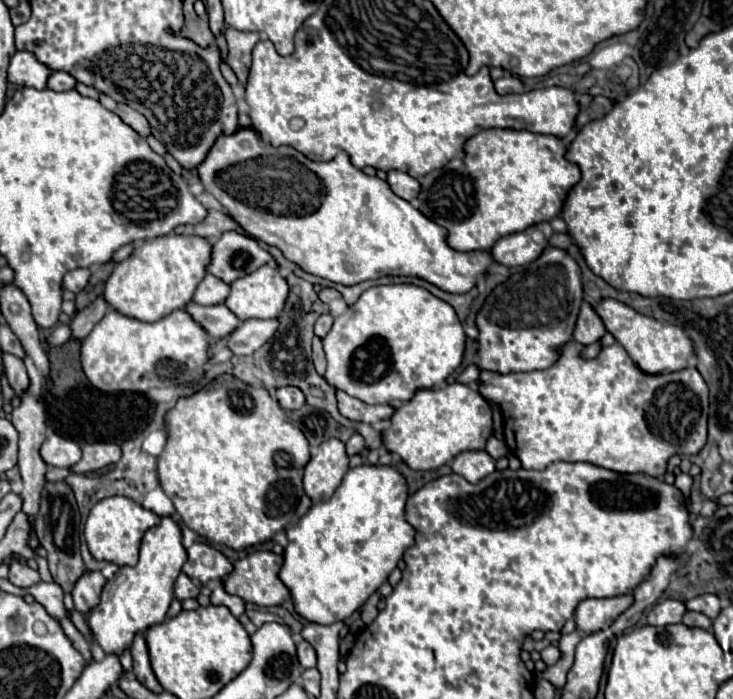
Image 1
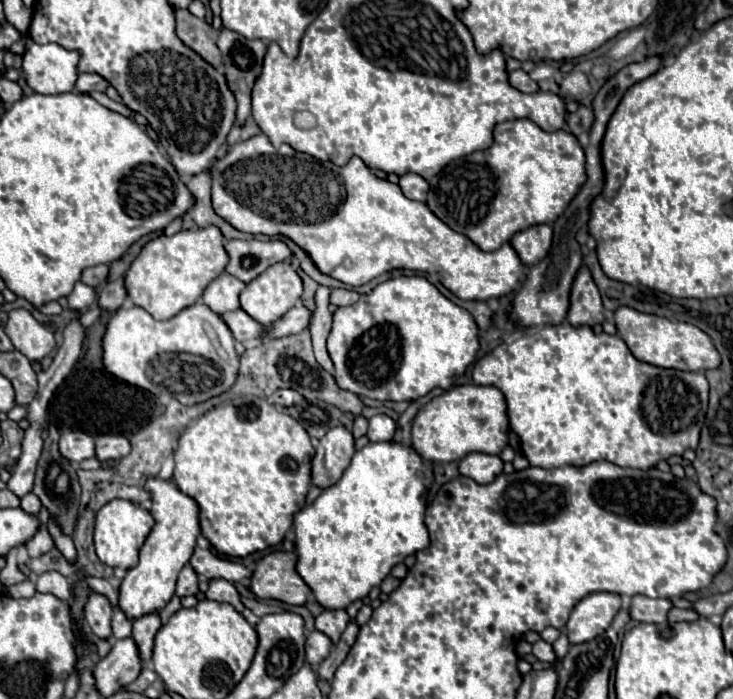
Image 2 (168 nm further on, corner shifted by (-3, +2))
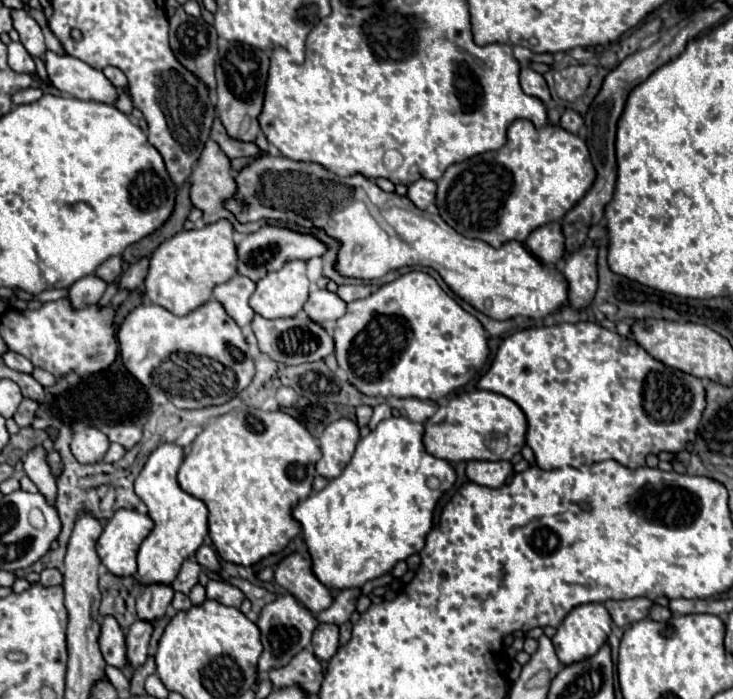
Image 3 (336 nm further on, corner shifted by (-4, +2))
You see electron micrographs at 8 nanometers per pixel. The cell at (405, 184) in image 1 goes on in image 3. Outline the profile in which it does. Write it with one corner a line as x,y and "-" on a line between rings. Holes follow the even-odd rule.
421,178
421,180
417,180
417,182
413,182
411,186
409,186
409,192
407,192
407,196
409,196
409,200
417,206
417,208
427,208
429,204
433,204
433,200
435,200
435,190
437,190
437,184
433,182
433,180
427,180
427,178

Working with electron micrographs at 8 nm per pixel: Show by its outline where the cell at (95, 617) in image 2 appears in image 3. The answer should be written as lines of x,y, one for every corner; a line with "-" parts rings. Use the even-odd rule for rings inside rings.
113,616
101,618
101,634
99,634
99,648
107,664
117,666
121,670
127,668
127,658
123,652
123,640
125,634
121,632
121,626

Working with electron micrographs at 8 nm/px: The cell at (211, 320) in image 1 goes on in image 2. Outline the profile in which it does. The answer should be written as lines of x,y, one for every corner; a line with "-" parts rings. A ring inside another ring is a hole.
234,310
234,312
226,312
222,314
224,322
228,324
228,328
232,330
234,338
240,342
250,342
250,340
258,340
264,334
264,326
258,324
250,314
246,314
244,310

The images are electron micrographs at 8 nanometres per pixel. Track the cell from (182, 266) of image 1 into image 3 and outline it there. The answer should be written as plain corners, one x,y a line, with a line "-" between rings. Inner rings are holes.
227,220
207,224
201,230
183,230
161,242
151,258
145,278
145,296
151,304
163,306
175,316
185,316
211,298
211,288
227,282
235,272
233,228

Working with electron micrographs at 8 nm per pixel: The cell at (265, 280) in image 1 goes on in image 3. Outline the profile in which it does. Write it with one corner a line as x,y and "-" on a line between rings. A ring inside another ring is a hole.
303,260
285,262
279,272
269,272
257,282
249,306
255,314
275,320
291,318
301,312
309,294
309,278

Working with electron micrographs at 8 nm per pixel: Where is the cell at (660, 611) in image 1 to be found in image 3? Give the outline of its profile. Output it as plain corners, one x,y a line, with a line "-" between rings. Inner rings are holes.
631,598
631,600
607,600
605,608
609,610
617,626
629,626
633,622
649,618
653,602
649,598

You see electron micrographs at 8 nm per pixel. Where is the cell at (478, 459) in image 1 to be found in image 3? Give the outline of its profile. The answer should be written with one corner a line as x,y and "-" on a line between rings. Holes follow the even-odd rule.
471,460
471,462
467,462
465,472
467,472
467,478
475,484
481,484
487,488
499,488
505,484
511,470
513,470
511,462
505,462
505,460
499,460
499,462

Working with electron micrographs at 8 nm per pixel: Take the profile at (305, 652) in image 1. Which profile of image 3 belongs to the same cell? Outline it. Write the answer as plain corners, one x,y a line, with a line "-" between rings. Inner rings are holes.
319,624
313,632
313,654
317,660
327,662
337,652
339,644
339,628
335,624

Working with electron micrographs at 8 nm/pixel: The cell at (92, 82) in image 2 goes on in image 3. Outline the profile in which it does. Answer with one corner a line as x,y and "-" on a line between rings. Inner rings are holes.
107,66
105,70
103,70
103,74
107,76
107,80
117,88
117,90
123,90
123,88
127,88
127,78
125,78
125,74
119,70
119,68
113,68
113,66

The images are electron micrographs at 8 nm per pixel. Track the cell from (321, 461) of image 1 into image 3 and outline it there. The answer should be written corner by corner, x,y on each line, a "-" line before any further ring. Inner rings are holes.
341,418
329,424
319,438
323,456
315,464
317,474
327,480
333,480
335,476
339,476
343,468
349,464
357,442
359,442
359,428
353,420

